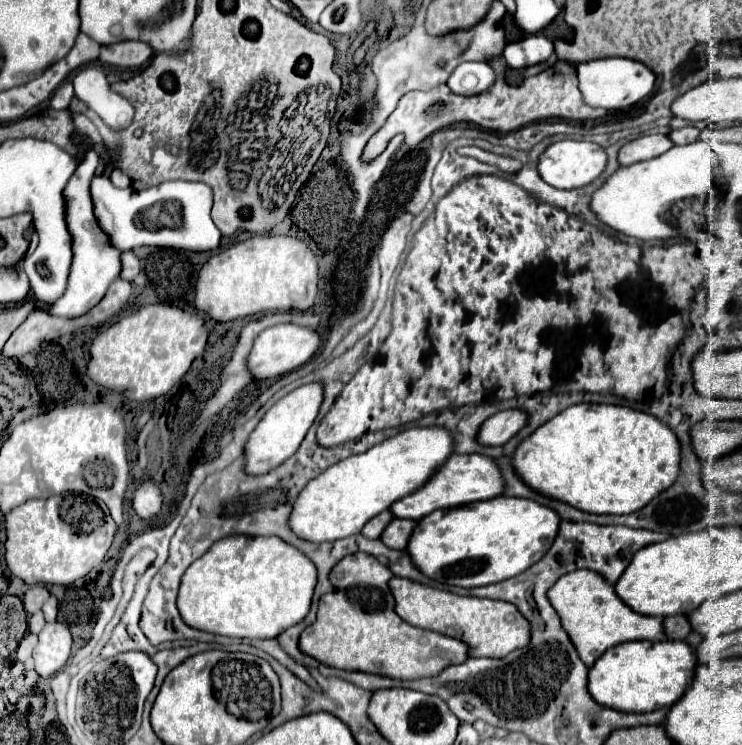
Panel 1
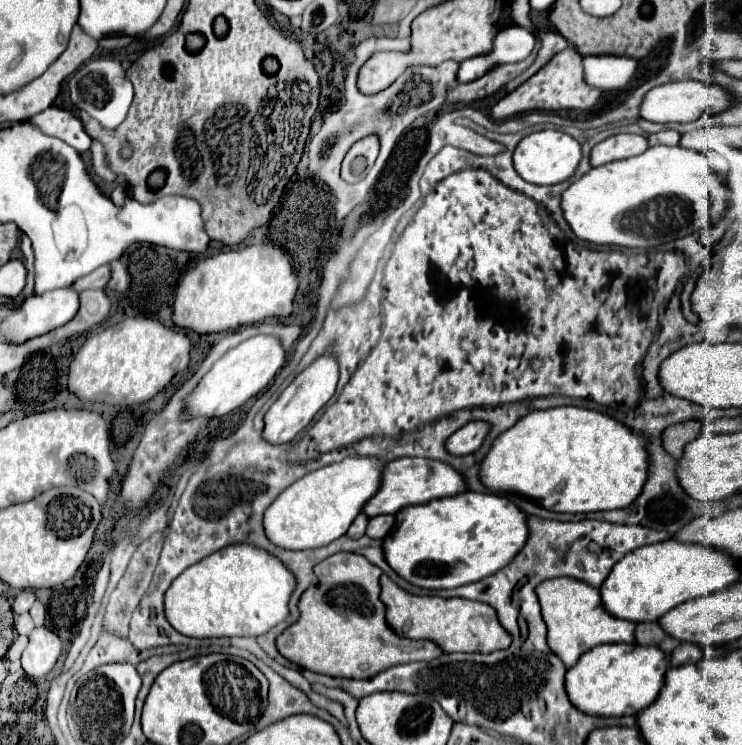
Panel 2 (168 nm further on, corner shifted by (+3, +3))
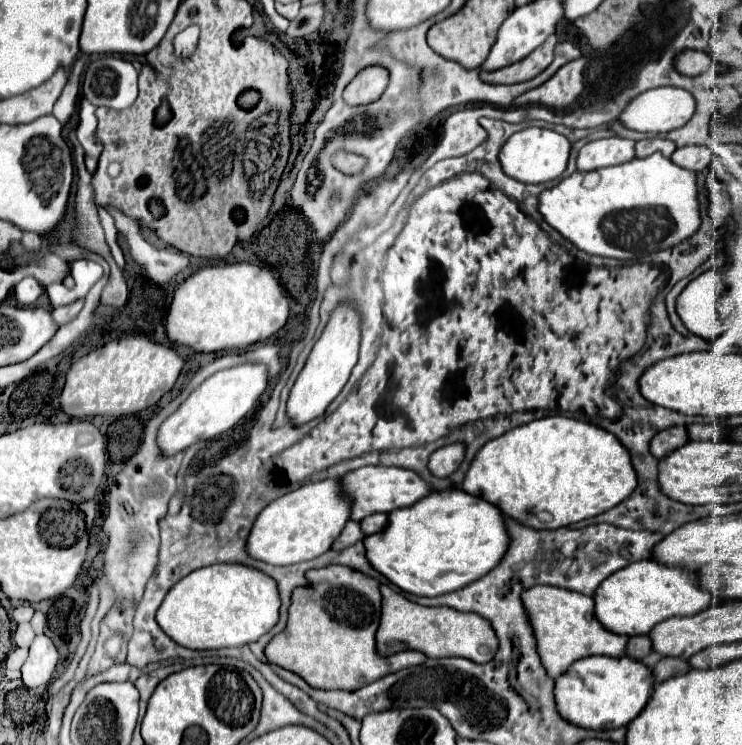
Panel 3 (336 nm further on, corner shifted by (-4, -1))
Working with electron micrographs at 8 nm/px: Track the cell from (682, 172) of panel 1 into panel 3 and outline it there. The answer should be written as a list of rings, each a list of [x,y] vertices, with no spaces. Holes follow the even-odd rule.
[[[653,153],[645,159],[633,159],[623,165],[595,169],[595,171],[575,171],[571,177],[561,179],[551,189],[545,189],[539,195],[537,205],[543,221],[547,221],[555,231],[559,231],[567,241],[571,241],[577,249],[611,259],[641,259],[655,251],[669,249],[681,239],[687,239],[699,229],[699,201],[697,201],[697,185],[695,173],[677,167],[671,159],[661,153]]]

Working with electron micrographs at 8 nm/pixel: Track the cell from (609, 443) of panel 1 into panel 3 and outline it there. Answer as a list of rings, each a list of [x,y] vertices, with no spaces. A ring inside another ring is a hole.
[[[559,415],[531,421],[487,441],[471,461],[463,479],[465,493],[493,503],[507,517],[533,529],[561,529],[605,513],[621,503],[625,495],[631,495],[633,487],[637,487],[637,475],[633,475],[629,451],[625,451],[613,435],[591,423]]]

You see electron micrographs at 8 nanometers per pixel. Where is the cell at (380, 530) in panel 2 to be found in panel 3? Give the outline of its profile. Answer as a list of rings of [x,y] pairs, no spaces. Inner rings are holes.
[[[373,513],[373,515],[365,517],[365,519],[361,519],[359,525],[361,525],[363,535],[373,535],[373,533],[381,531],[387,525],[387,515],[385,513]]]

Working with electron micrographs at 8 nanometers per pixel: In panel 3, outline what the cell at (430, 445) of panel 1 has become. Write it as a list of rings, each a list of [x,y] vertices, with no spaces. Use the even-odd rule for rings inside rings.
[[[339,479],[307,483],[275,501],[271,501],[253,523],[247,539],[247,553],[269,565],[293,565],[311,561],[327,553],[349,521],[349,497],[339,489]]]

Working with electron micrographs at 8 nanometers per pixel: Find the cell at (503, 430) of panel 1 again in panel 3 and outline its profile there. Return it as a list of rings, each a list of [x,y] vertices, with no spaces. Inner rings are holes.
[[[461,443],[457,445],[445,445],[443,449],[437,449],[431,457],[429,457],[429,471],[435,477],[449,477],[457,465],[463,461],[465,457],[465,449],[461,447]]]

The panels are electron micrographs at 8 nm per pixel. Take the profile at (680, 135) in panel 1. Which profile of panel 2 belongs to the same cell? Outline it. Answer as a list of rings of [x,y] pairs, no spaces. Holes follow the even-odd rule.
[[[666,129],[666,131],[660,131],[660,133],[654,133],[648,137],[650,145],[678,145],[680,143],[680,133],[674,131],[674,129]]]

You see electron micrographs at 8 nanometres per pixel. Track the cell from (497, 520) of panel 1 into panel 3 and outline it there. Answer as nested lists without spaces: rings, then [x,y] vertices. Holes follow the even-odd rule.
[[[461,489],[433,491],[411,507],[391,511],[387,527],[363,539],[369,565],[401,591],[437,597],[481,579],[505,555],[509,537],[501,511]]]

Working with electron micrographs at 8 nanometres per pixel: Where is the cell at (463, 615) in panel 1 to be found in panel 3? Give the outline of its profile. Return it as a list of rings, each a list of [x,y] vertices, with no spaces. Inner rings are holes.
[[[381,585],[383,611],[381,623],[375,633],[375,647],[381,657],[399,653],[399,651],[421,651],[423,655],[437,657],[463,657],[475,663],[487,663],[497,653],[497,637],[491,625],[477,613],[461,613],[449,607],[423,607],[411,603],[401,593],[393,591],[389,585]]]

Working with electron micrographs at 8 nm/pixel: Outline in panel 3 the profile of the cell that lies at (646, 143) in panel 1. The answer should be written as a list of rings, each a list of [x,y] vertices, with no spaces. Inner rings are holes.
[[[609,137],[599,141],[589,141],[579,149],[577,155],[577,169],[579,171],[593,171],[599,167],[621,165],[635,157],[635,141]]]

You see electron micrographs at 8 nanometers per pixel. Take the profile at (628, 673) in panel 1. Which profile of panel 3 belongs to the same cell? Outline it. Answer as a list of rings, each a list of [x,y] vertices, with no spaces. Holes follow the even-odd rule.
[[[593,655],[577,659],[563,675],[555,679],[553,695],[557,713],[571,725],[585,729],[615,729],[627,725],[639,715],[653,691],[651,669],[631,657],[607,659],[605,655]]]

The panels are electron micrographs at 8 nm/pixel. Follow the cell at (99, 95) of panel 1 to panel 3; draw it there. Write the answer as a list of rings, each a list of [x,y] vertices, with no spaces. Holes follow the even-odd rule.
[[[99,57],[93,59],[85,71],[83,95],[97,107],[107,105],[113,109],[125,109],[137,99],[137,71],[135,67],[119,57]]]

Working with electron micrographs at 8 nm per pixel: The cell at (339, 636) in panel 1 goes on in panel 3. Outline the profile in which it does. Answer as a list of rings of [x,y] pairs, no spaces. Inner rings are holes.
[[[343,565],[309,569],[307,585],[291,593],[287,627],[265,647],[269,663],[293,671],[313,689],[357,689],[389,673],[421,665],[427,657],[419,651],[403,651],[389,657],[375,653],[375,631],[381,615],[379,581]]]

